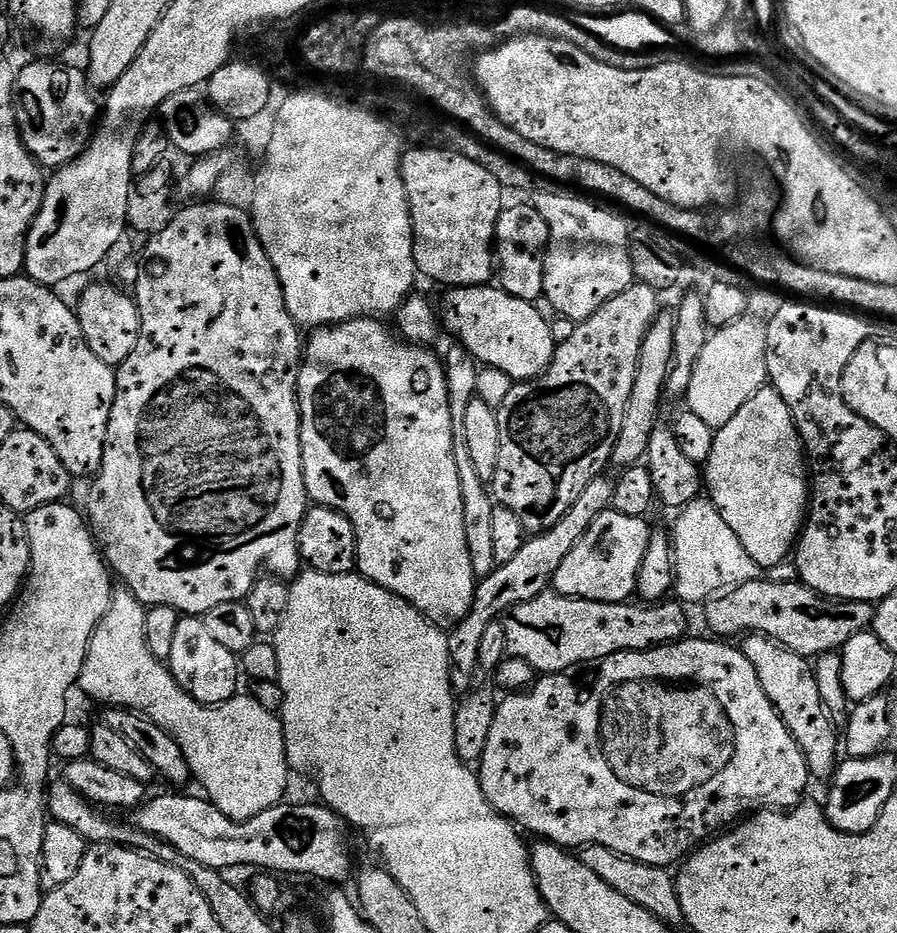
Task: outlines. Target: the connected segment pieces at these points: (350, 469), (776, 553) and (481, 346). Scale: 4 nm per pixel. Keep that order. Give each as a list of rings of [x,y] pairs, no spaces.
[[[365,318],[347,320],[345,324],[329,324],[327,328],[315,329],[309,335],[312,337],[309,340],[307,337],[303,345],[296,393],[300,403],[300,445],[306,490],[313,505],[333,508],[335,512],[350,518],[350,526],[354,526],[356,535],[356,572],[359,575],[414,606],[414,610],[422,613],[437,628],[451,630],[466,618],[466,614],[470,614],[478,578],[474,574],[474,566],[470,566],[470,550],[466,550],[466,530],[470,524],[464,521],[464,488],[460,485],[462,473],[455,465],[452,449],[447,374],[439,355],[436,357],[427,347],[401,342],[389,325],[388,329],[380,323],[384,322],[376,318]]]
[[[771,386],[762,387],[758,390],[758,394],[754,394],[745,402],[742,410],[738,410],[738,414],[734,414],[734,418],[730,418],[730,422],[726,422],[726,426],[715,429],[715,433],[714,450],[710,450],[710,458],[702,468],[703,483],[706,485],[706,496],[708,494],[707,499],[716,507],[716,512],[722,514],[722,518],[726,518],[726,526],[730,526],[730,530],[734,530],[734,534],[740,539],[742,546],[746,546],[746,554],[750,554],[753,565],[757,569],[765,568],[765,570],[771,570],[776,568],[793,555],[804,527],[810,503],[810,476],[806,471],[804,445],[800,442],[800,431],[797,430],[794,418],[790,414],[790,406],[786,406],[786,402],[782,402],[782,394],[778,394],[775,388]]]
[[[499,286],[454,288],[445,293],[444,308],[442,304],[438,312],[443,331],[449,332],[454,338],[452,340],[466,349],[475,361],[489,368],[502,370],[502,374],[509,376],[513,382],[532,380],[548,369],[556,353],[557,344],[551,336],[552,325],[549,318],[539,312],[535,303],[512,297]]]

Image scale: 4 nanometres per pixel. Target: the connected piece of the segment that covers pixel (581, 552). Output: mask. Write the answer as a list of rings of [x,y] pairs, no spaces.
[[[615,510],[598,514],[586,530],[586,534],[566,554],[562,566],[554,574],[551,587],[561,596],[573,596],[579,600],[593,600],[607,604],[622,604],[636,596],[638,570],[642,558],[646,558],[646,546],[650,542],[653,529],[643,516],[631,516]]]

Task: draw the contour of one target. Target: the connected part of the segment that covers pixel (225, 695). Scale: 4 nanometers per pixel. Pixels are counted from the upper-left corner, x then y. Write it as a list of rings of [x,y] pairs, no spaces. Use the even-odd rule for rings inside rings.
[[[184,616],[178,622],[178,630],[174,633],[174,647],[170,658],[166,661],[172,669],[172,677],[193,696],[200,704],[220,705],[237,695],[236,688],[242,681],[242,668],[238,663],[237,653],[226,650],[214,637],[206,631],[203,619]]]

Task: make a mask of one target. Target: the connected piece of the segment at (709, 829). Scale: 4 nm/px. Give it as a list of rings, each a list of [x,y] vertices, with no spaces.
[[[685,638],[675,644],[653,646],[643,652],[615,652],[599,661],[600,673],[597,674],[592,689],[579,688],[568,674],[544,674],[523,694],[505,695],[504,701],[501,699],[496,705],[494,726],[490,726],[490,738],[486,741],[486,750],[478,762],[482,794],[486,794],[492,809],[502,813],[525,833],[533,832],[541,841],[558,844],[565,850],[580,850],[589,844],[597,844],[629,856],[640,864],[671,869],[717,834],[731,829],[741,818],[757,810],[791,810],[801,803],[805,799],[804,791],[810,783],[806,758],[798,742],[794,742],[790,730],[776,713],[776,707],[770,702],[766,690],[762,690],[762,682],[758,682],[754,666],[750,666],[739,647],[731,648],[728,645],[731,643],[721,642],[716,638],[692,639]]]

